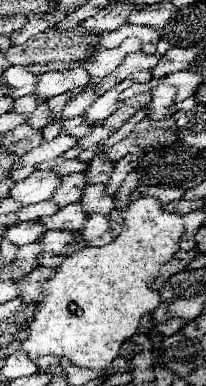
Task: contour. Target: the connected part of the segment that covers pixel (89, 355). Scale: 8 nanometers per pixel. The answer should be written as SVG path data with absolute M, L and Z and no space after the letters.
M150 196L130 200L120 214L124 218L124 230L116 236L116 240L102 248L88 246L66 256L54 276L42 284L42 300L36 302L34 316L26 326L26 338L20 348L28 352L30 360L40 356L58 356L80 368L102 370L116 358L120 344L136 332L140 318L162 302L158 292L150 290L150 284L158 276L158 268L168 262L174 252L178 252L178 240L184 232L182 220L178 214L164 210L160 202Z

